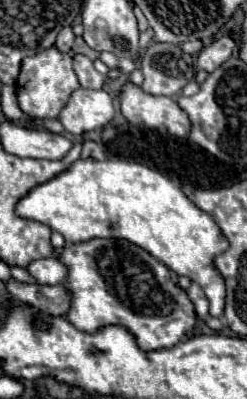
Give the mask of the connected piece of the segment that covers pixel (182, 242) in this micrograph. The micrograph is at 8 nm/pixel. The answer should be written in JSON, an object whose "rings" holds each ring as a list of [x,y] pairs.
{"rings":[[[76,160],[74,166],[66,172],[62,172],[58,178],[52,178],[50,182],[36,186],[30,190],[22,202],[16,206],[16,214],[22,218],[38,220],[46,226],[50,226],[54,232],[60,232],[66,242],[78,244],[88,242],[92,238],[122,238],[128,240],[142,250],[150,252],[156,260],[166,264],[172,272],[178,276],[188,276],[192,282],[196,282],[206,298],[208,298],[208,312],[214,318],[220,318],[224,314],[224,302],[226,302],[226,286],[218,270],[214,268],[214,258],[228,250],[230,242],[220,232],[214,218],[206,212],[202,212],[184,192],[180,183],[175,178],[166,176],[164,172],[156,170],[141,162],[130,160]]]}

